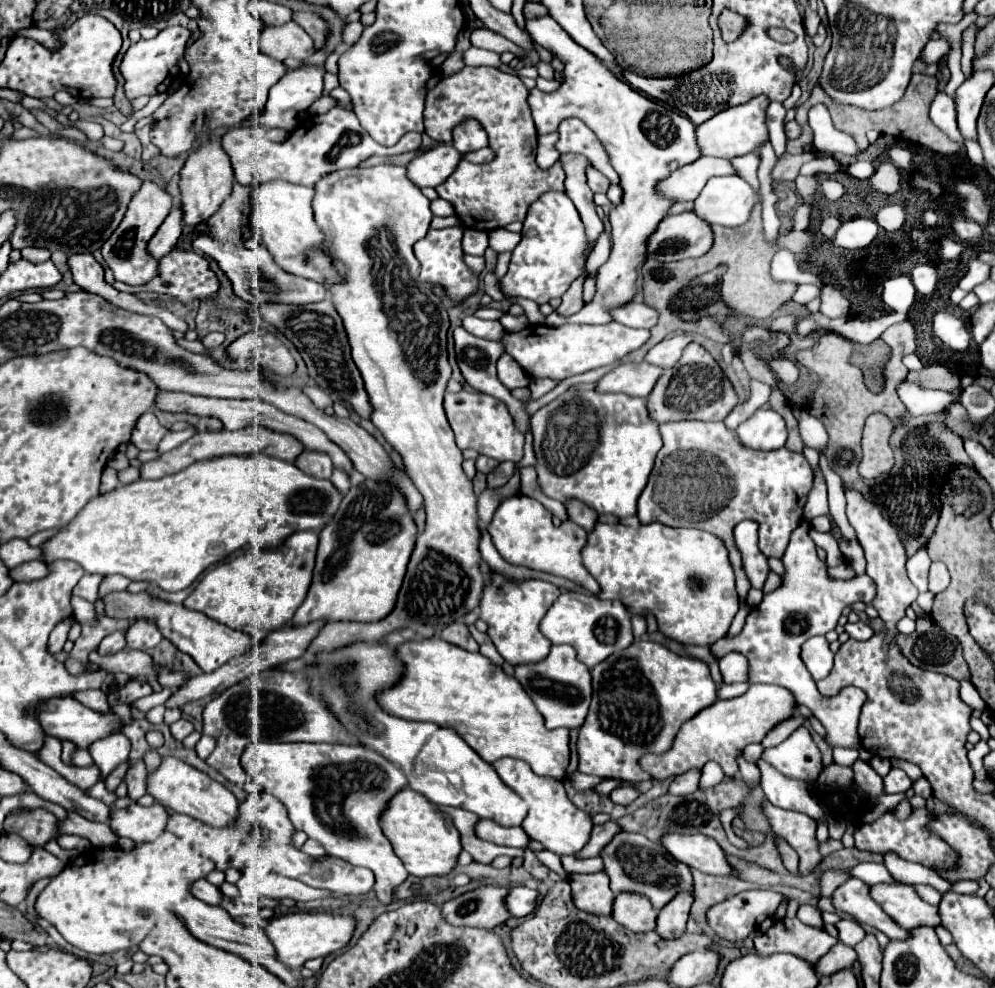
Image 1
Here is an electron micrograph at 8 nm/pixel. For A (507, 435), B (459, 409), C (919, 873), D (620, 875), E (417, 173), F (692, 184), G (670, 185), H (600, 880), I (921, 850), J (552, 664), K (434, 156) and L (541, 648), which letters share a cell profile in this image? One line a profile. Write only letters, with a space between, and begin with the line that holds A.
A B
C
D
E K
F G
H
I
J
L

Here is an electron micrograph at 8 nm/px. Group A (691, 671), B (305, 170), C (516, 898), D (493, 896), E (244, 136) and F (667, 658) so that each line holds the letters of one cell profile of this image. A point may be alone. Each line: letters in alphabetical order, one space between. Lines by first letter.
A F
B E
C
D

